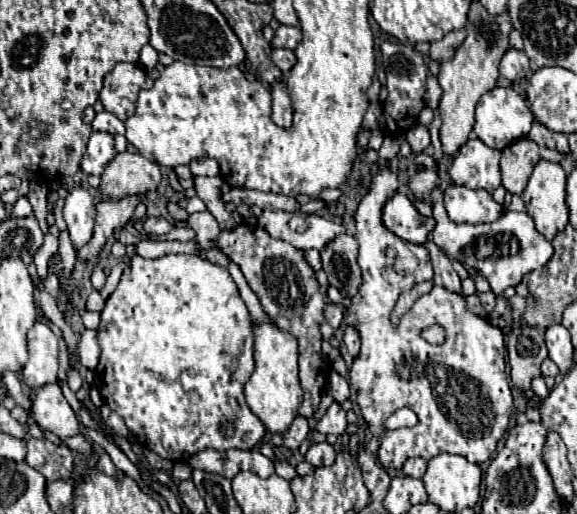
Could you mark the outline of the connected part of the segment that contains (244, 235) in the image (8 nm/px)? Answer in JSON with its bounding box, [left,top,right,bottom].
[216,224,330,418]

